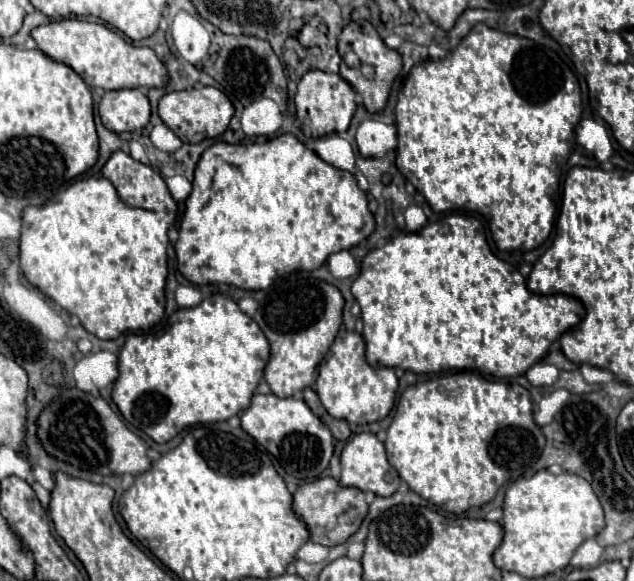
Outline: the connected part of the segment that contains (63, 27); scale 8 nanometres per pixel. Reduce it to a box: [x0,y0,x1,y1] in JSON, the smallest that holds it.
[32,20,168,90]

